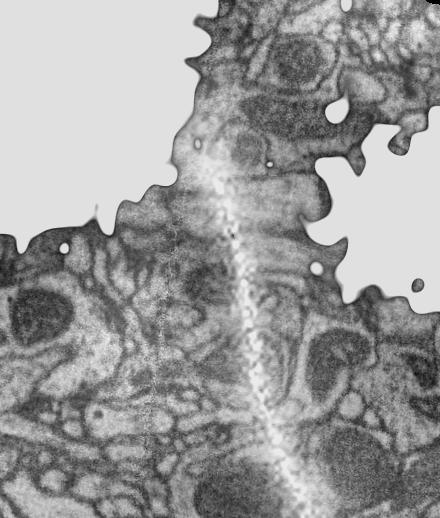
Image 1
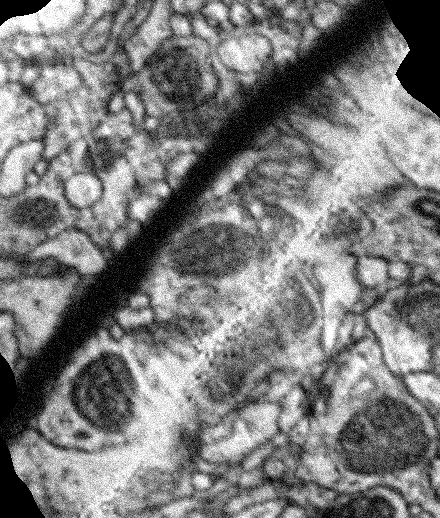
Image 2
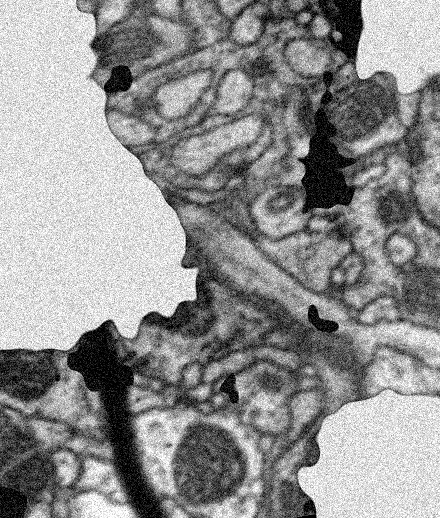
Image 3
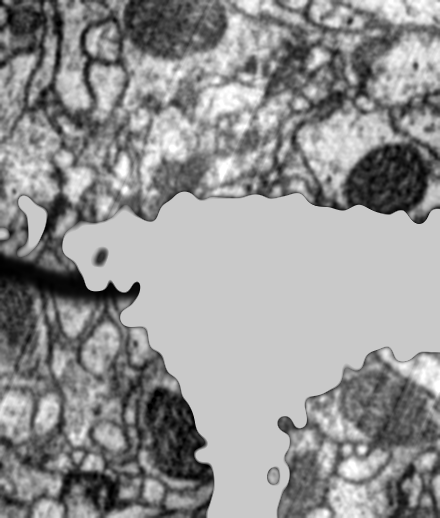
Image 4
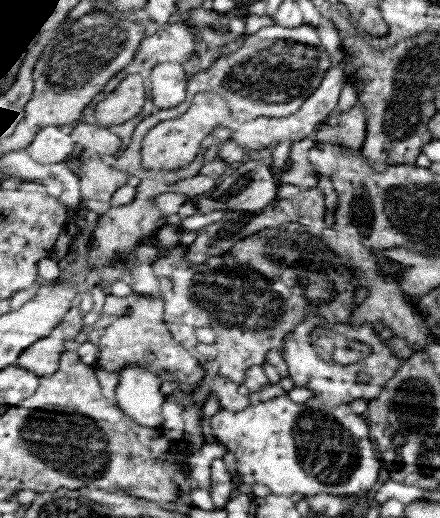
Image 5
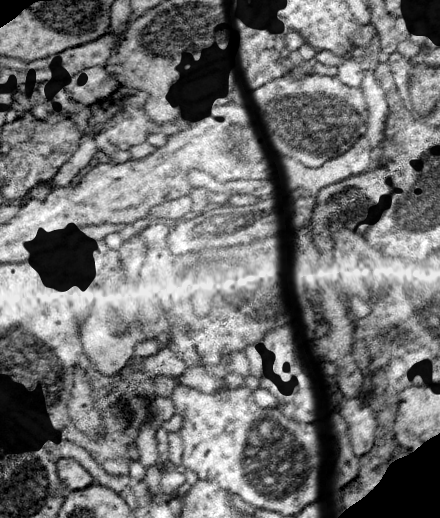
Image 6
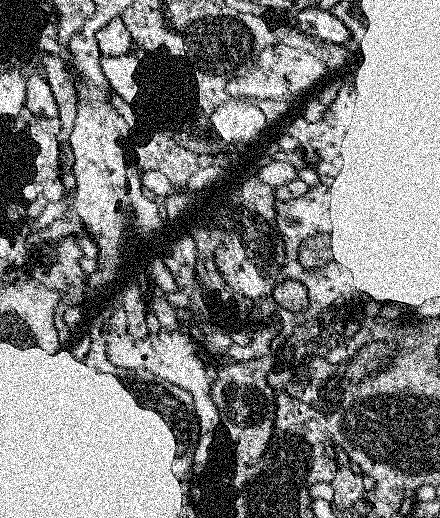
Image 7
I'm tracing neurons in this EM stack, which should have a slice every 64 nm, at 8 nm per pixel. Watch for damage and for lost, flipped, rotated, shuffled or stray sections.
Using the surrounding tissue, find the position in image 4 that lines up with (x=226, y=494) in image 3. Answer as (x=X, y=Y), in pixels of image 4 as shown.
(x=418, y=182)

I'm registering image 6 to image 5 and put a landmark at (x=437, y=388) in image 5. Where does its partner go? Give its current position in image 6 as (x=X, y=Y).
(x=344, y=449)

